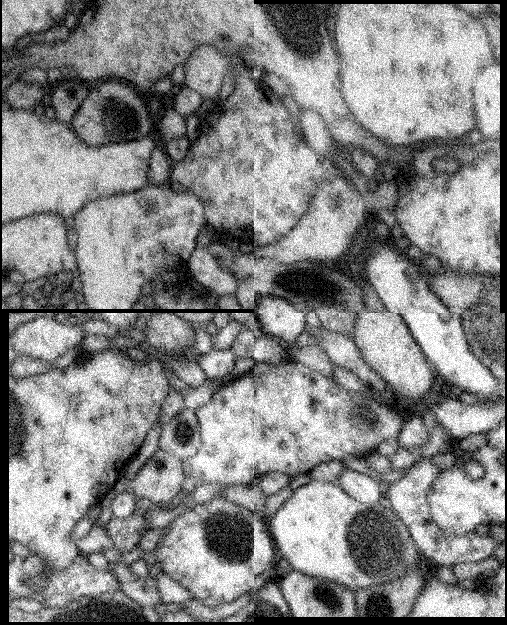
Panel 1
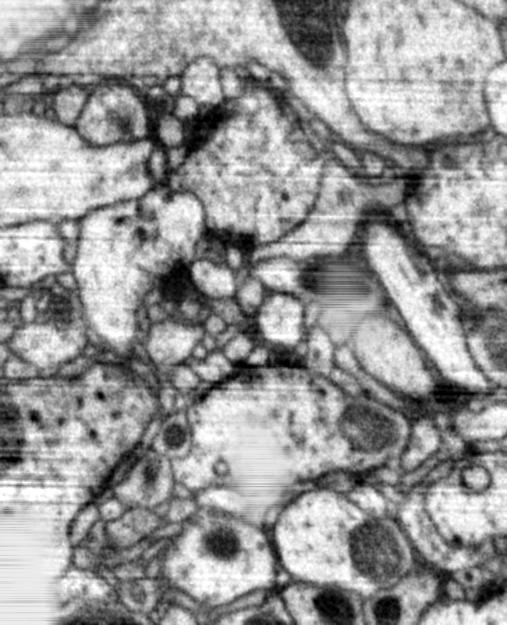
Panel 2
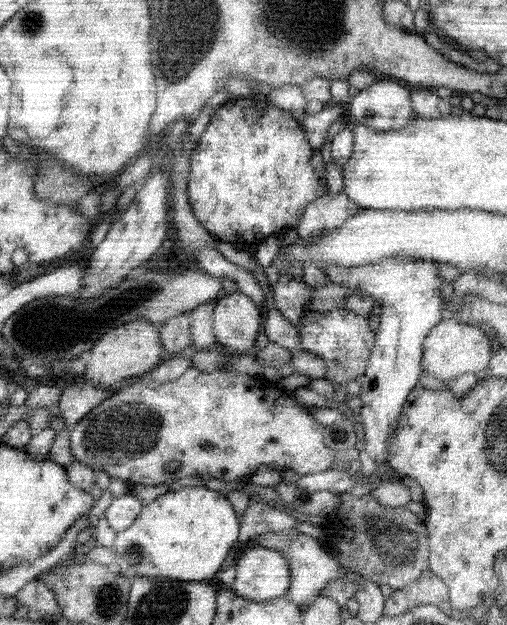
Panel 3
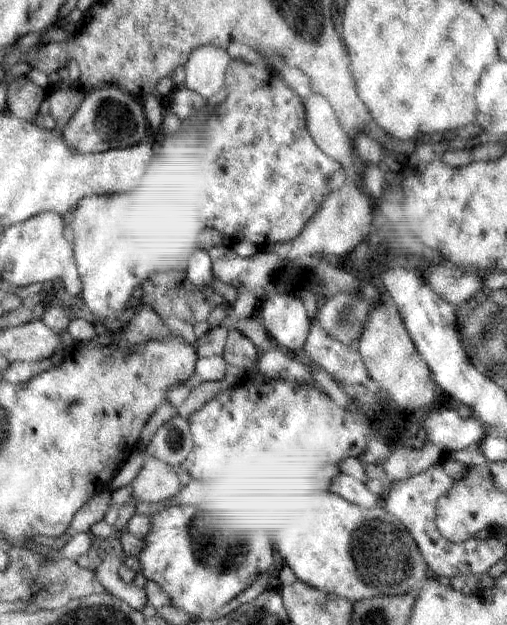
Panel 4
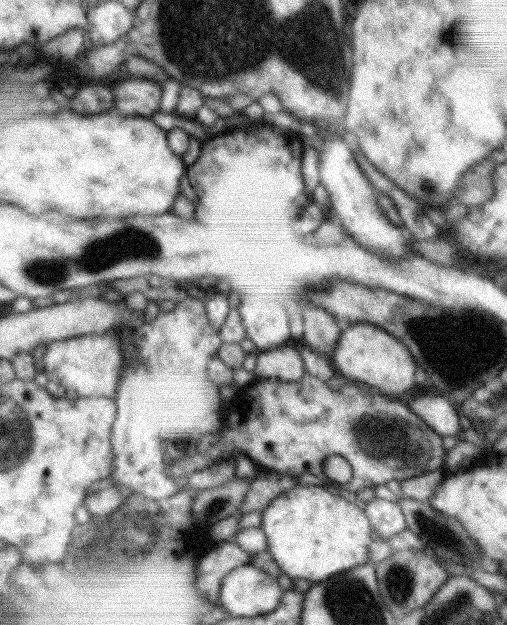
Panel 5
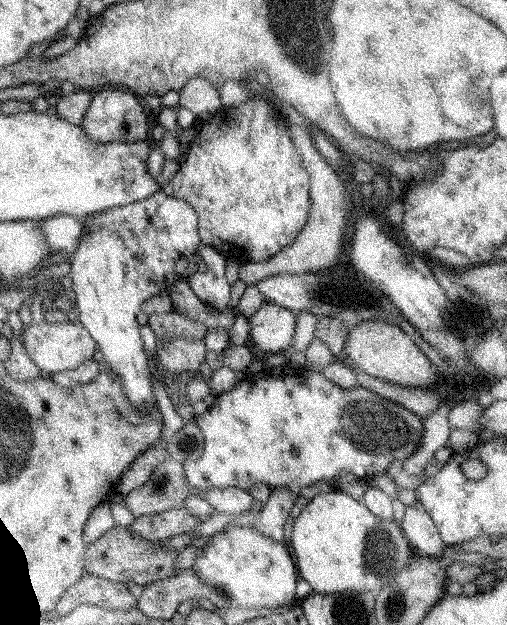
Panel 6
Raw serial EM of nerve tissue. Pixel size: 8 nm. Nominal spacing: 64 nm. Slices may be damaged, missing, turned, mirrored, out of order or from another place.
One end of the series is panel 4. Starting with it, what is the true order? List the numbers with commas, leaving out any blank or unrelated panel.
4, 1, 2, 6, 3, 5

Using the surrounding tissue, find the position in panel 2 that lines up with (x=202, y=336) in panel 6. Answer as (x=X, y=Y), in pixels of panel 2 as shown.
(x=202, y=325)

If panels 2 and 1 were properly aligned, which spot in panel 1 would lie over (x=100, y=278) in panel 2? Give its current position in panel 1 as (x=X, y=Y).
(x=102, y=274)

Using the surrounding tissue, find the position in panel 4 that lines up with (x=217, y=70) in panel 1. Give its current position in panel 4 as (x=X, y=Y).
(x=215, y=74)

